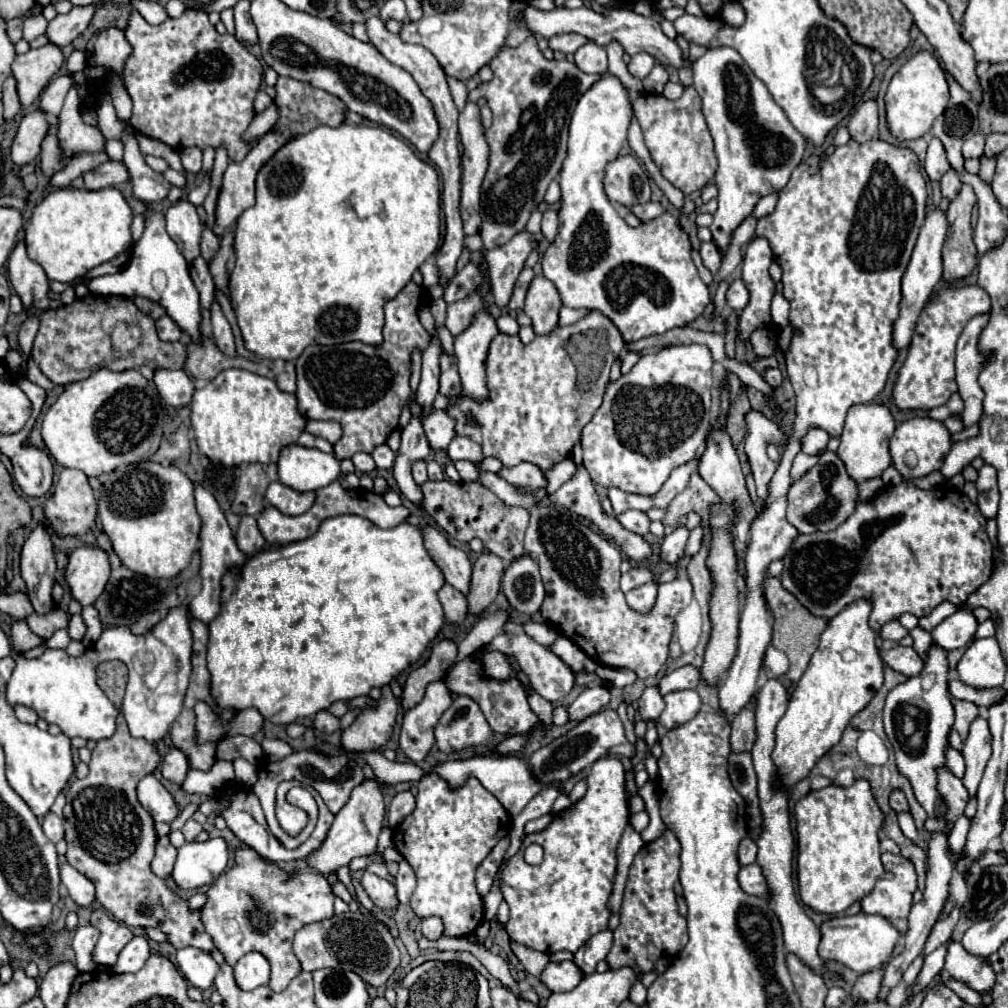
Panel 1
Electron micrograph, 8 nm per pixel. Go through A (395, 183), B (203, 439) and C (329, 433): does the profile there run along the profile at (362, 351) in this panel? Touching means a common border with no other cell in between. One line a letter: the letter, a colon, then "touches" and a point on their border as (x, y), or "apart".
A: touches (359, 340)
B: touches (298, 409)
C: touches (330, 420)

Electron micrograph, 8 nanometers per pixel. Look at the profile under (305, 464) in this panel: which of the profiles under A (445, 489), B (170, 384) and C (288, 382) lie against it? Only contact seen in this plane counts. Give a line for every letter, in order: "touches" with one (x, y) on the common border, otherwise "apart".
A: apart
B: apart
C: apart

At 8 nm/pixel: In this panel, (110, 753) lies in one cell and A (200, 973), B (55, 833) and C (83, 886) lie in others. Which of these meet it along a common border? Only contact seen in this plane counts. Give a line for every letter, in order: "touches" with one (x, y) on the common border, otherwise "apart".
A: touches (195, 947)
B: touches (63, 826)
C: touches (84, 876)

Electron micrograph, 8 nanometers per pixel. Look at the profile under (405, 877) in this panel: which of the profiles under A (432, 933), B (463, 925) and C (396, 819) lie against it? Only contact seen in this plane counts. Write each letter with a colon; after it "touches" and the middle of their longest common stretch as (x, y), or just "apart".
A: apart
B: touches (415, 877)
C: apart

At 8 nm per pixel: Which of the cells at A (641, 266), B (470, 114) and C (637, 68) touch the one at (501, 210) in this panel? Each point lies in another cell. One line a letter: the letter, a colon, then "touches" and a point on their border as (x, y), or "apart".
A: touches (569, 124)
B: touches (483, 179)
C: apart

